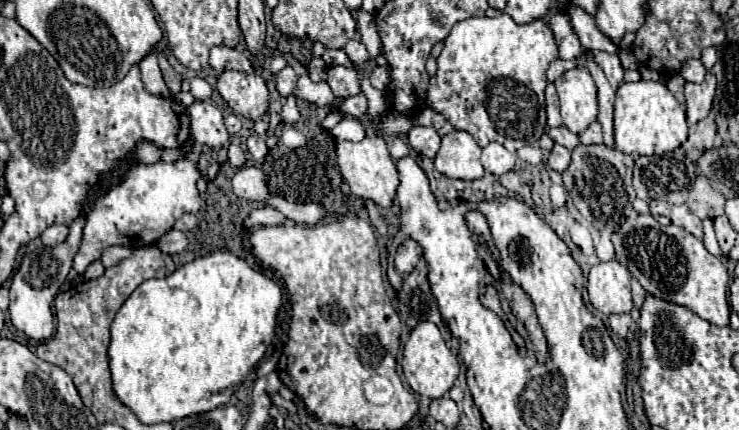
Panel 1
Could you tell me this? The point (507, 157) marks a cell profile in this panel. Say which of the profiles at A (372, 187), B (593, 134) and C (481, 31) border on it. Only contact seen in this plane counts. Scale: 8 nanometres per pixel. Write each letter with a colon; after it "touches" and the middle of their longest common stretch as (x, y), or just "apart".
A: apart
B: apart
C: touches (500, 144)

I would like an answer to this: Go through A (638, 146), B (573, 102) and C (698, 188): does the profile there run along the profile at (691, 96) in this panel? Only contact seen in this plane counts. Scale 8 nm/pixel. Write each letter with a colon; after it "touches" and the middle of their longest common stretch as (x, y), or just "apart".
A: touches (685, 115)
B: apart
C: apart

